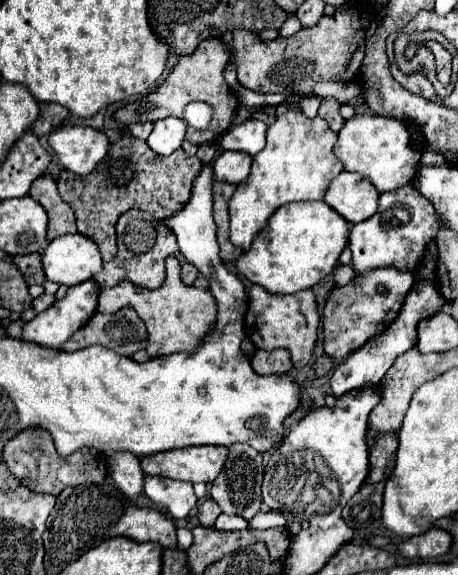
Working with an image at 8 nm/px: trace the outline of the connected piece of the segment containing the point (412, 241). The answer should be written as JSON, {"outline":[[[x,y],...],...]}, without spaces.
{"outline":[[[406,185],[396,191],[382,193],[378,199],[378,211],[370,219],[356,223],[350,231],[348,245],[352,249],[352,267],[358,275],[384,265],[394,265],[400,271],[412,271],[414,263],[418,265],[418,261],[422,261],[426,245],[436,235],[436,229],[434,217],[422,217],[422,195],[416,187]]]}

